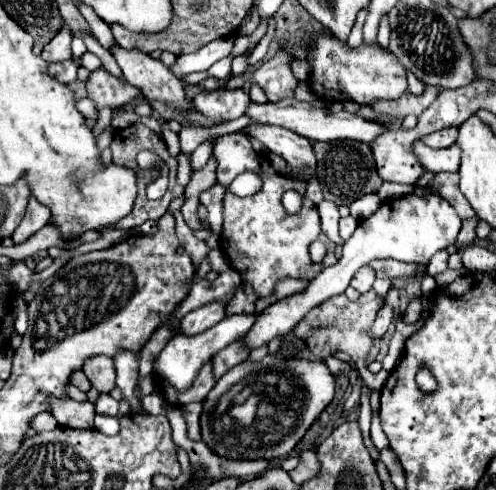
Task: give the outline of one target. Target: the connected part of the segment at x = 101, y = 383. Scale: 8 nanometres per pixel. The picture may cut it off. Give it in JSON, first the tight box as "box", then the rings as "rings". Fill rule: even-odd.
{"box":[82,355,116,393],"rings":[[[96,355],[96,357],[88,359],[88,363],[84,363],[82,371],[86,373],[86,377],[90,379],[92,387],[98,393],[110,393],[110,389],[114,387],[116,373],[114,373],[114,363],[112,363],[110,357]]]}

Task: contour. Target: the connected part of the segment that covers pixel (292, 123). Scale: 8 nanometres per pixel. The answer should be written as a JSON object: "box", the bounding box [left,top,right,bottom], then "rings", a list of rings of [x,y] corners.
{"box":[246,99,384,143],"rings":[[[282,99],[278,103],[252,103],[248,105],[246,115],[254,121],[254,123],[268,123],[268,125],[280,125],[286,127],[302,137],[314,139],[314,141],[334,141],[334,139],[354,139],[354,141],[364,141],[364,143],[372,143],[372,139],[380,133],[384,133],[384,127],[362,119],[360,115],[348,113],[348,111],[340,111],[340,113],[330,113],[328,109],[314,109],[310,103],[304,101],[296,101],[292,99]]]}

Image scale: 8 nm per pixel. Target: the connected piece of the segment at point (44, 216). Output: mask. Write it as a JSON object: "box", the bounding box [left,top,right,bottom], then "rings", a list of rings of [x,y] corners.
{"box":[12,195,50,243],"rings":[[[30,195],[28,211],[26,211],[22,223],[16,227],[16,231],[12,235],[12,241],[14,243],[26,241],[30,235],[34,235],[38,229],[42,229],[48,219],[50,219],[48,207],[44,207],[44,203],[36,203],[36,199],[32,199],[32,195]]]}

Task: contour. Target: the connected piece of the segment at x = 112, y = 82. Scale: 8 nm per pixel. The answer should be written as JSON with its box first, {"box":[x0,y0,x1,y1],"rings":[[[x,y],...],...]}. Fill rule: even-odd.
{"box":[86,67,140,109],"rings":[[[104,67],[92,71],[86,81],[86,97],[96,103],[96,109],[104,105],[110,109],[118,109],[136,95],[140,95],[136,87],[116,79],[108,71],[104,71]]]}

